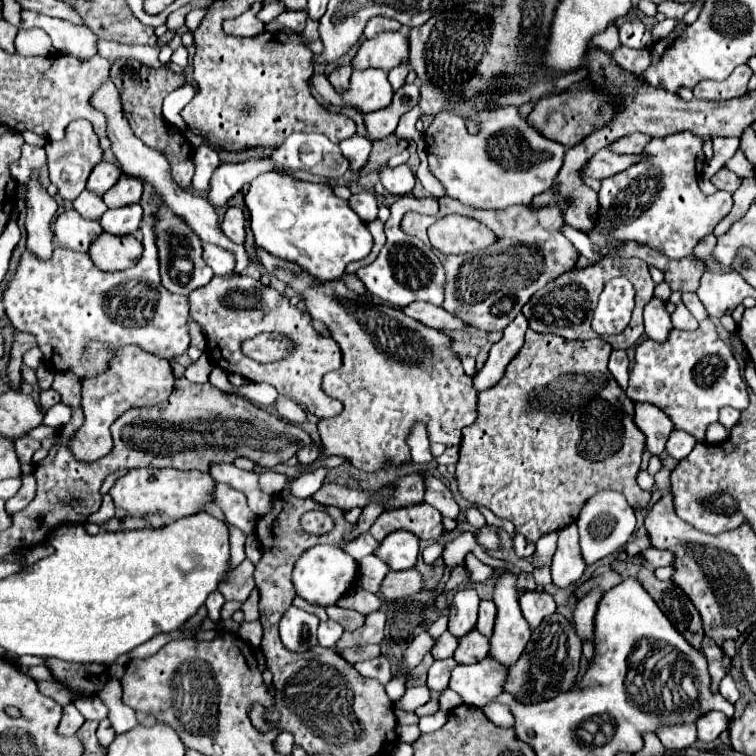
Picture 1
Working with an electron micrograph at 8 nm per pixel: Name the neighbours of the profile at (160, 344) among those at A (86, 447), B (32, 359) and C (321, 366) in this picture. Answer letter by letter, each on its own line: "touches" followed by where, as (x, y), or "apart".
A: touches (118, 350)
B: touches (40, 350)
C: touches (188, 306)

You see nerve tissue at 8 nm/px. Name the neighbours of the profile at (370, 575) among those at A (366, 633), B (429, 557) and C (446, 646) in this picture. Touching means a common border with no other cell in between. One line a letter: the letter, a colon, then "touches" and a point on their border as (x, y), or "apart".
A: apart
B: apart
C: apart

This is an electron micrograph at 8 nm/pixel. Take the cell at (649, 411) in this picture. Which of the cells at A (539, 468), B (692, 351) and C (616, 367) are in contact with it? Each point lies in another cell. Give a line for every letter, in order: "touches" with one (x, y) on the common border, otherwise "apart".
A: touches (638, 427)
B: touches (661, 410)
C: apart

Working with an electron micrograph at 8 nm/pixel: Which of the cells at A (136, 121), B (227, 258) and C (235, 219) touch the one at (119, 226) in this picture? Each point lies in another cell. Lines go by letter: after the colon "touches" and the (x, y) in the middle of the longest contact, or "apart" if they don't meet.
A: apart
B: apart
C: apart

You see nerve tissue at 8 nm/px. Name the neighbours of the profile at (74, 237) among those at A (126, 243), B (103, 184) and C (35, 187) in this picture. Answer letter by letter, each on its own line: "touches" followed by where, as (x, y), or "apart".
A: touches (94, 240)
B: apart
C: touches (52, 231)

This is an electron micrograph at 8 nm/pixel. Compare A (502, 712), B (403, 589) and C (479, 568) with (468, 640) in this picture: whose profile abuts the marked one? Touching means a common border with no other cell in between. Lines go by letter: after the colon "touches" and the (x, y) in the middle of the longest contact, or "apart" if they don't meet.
A: apart
B: apart
C: apart

